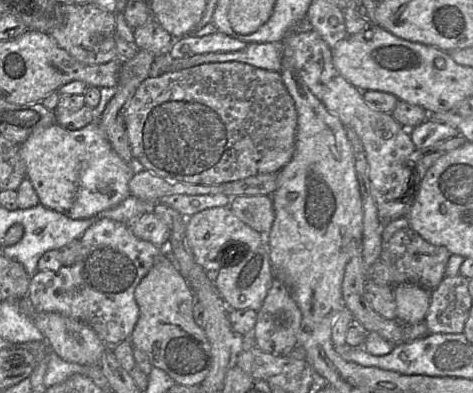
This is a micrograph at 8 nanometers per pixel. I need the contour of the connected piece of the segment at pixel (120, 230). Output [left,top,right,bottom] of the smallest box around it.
[27,219,165,346]

